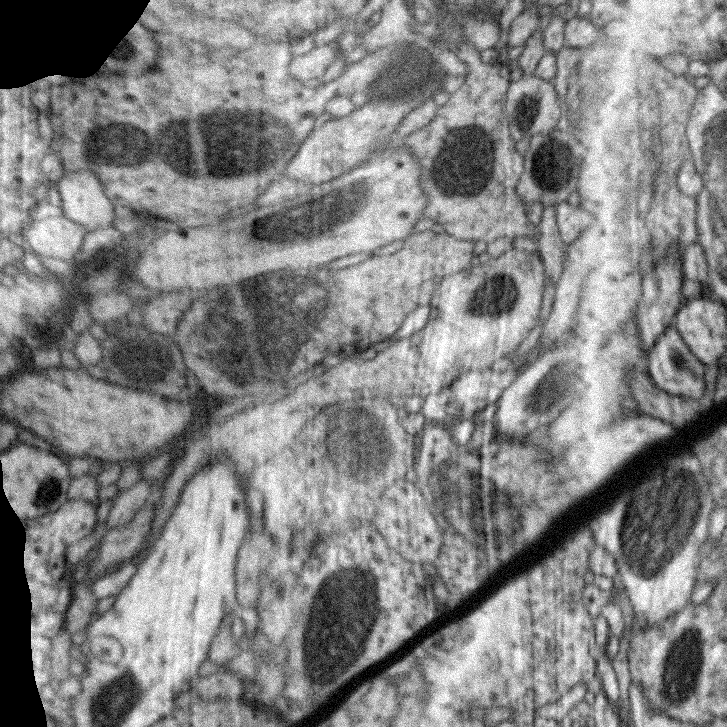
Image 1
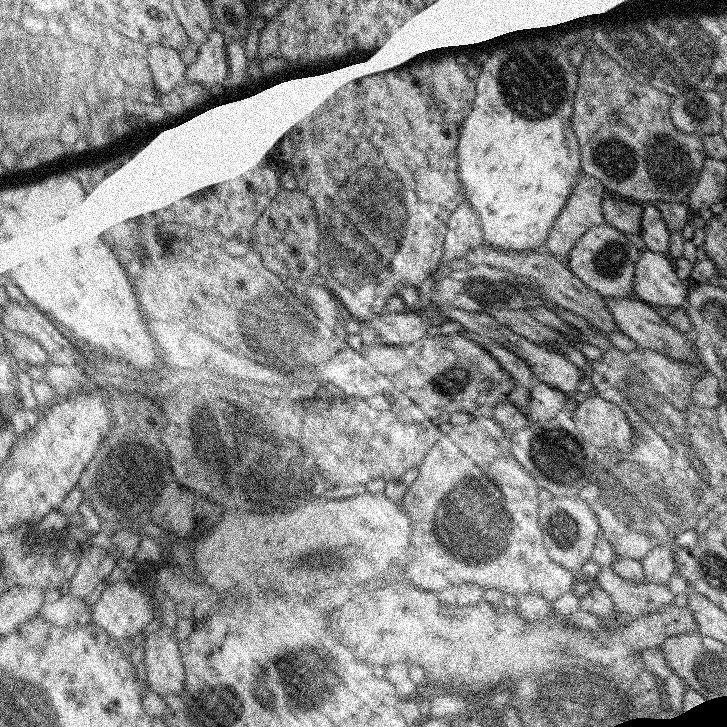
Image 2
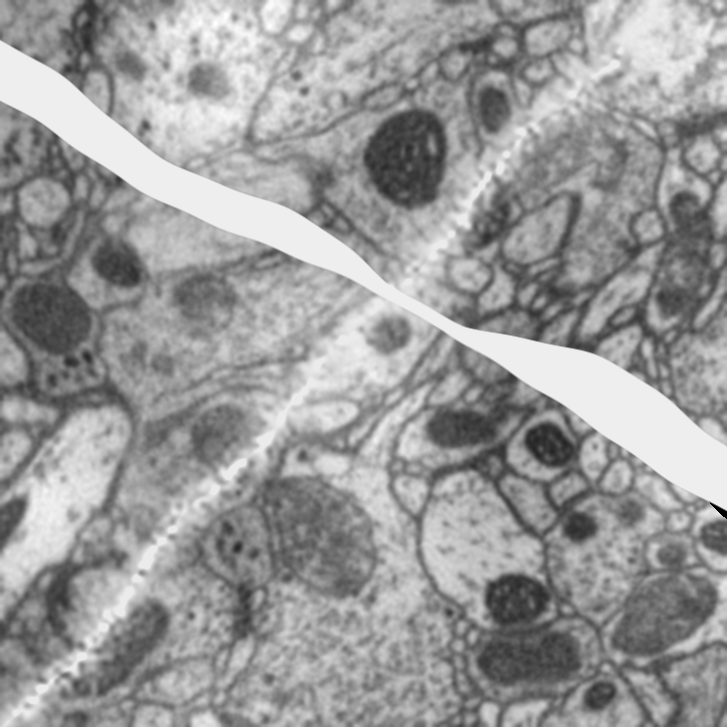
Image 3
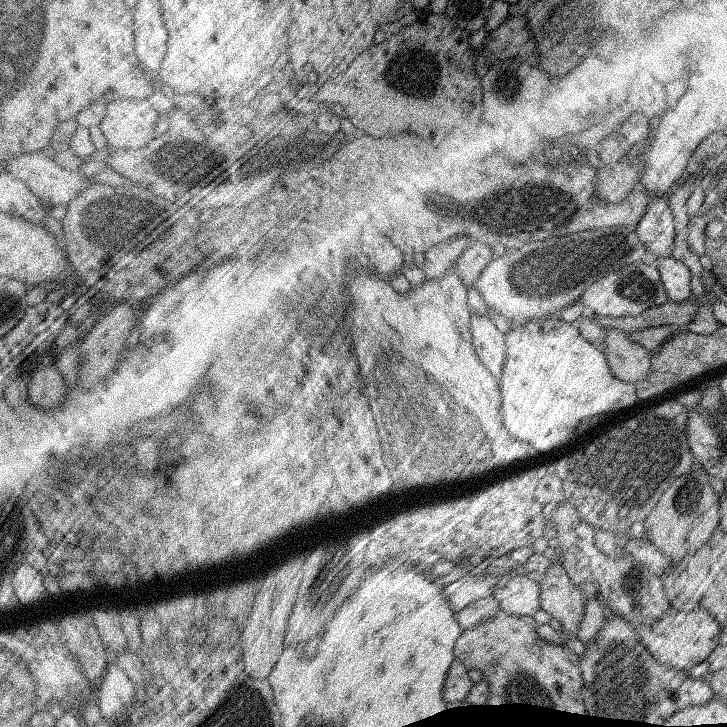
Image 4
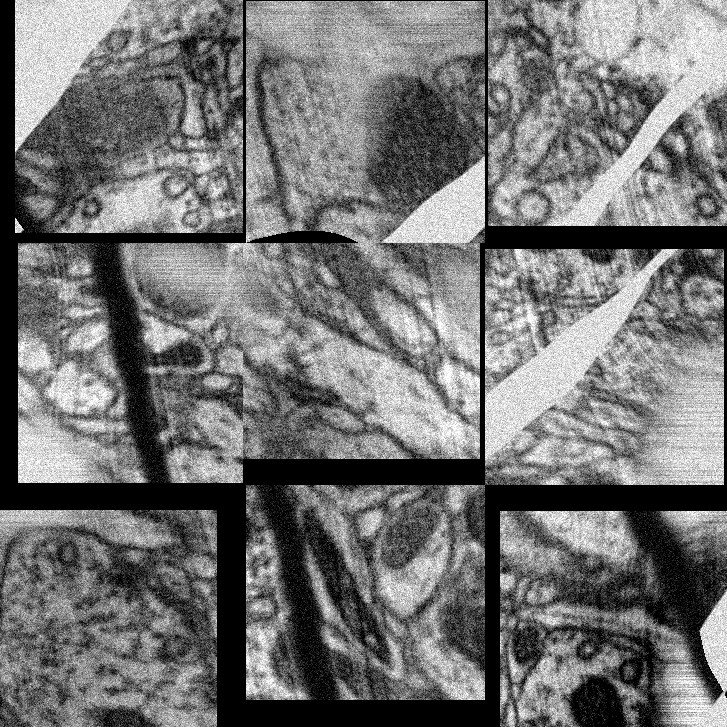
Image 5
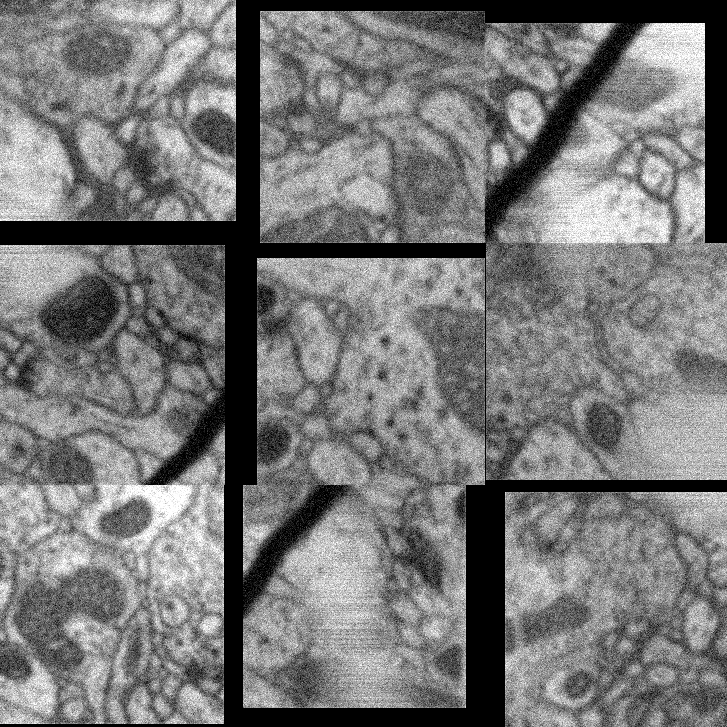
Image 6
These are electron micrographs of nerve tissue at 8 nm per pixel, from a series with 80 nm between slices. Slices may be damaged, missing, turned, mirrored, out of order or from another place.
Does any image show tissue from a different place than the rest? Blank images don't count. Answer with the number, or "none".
5

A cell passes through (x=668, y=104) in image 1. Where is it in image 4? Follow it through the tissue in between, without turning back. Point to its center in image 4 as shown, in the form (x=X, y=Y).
(x=568, y=23)

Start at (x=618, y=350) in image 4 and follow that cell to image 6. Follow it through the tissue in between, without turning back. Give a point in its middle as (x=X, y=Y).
(x=60, y=494)

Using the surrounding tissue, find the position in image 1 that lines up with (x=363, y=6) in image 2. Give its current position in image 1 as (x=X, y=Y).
(x=544, y=658)

